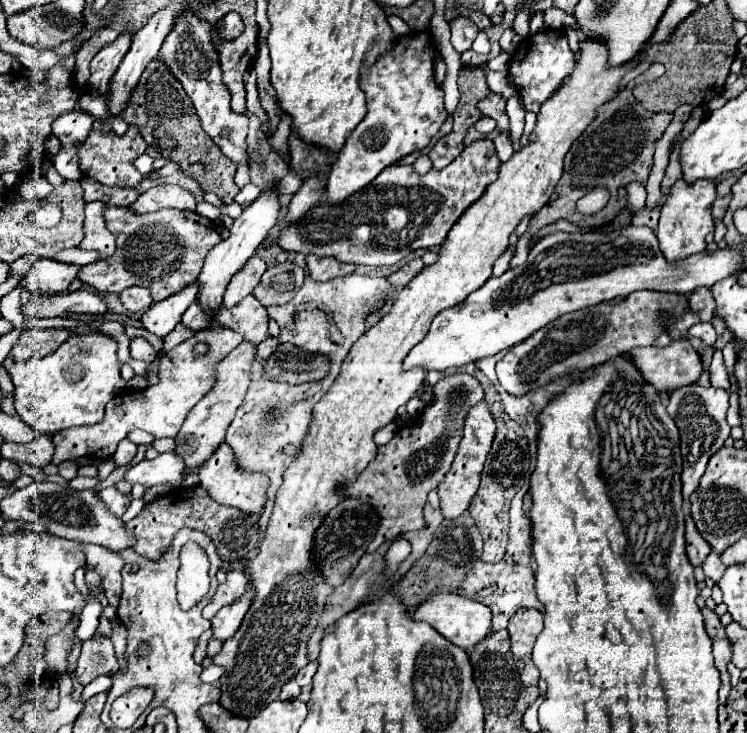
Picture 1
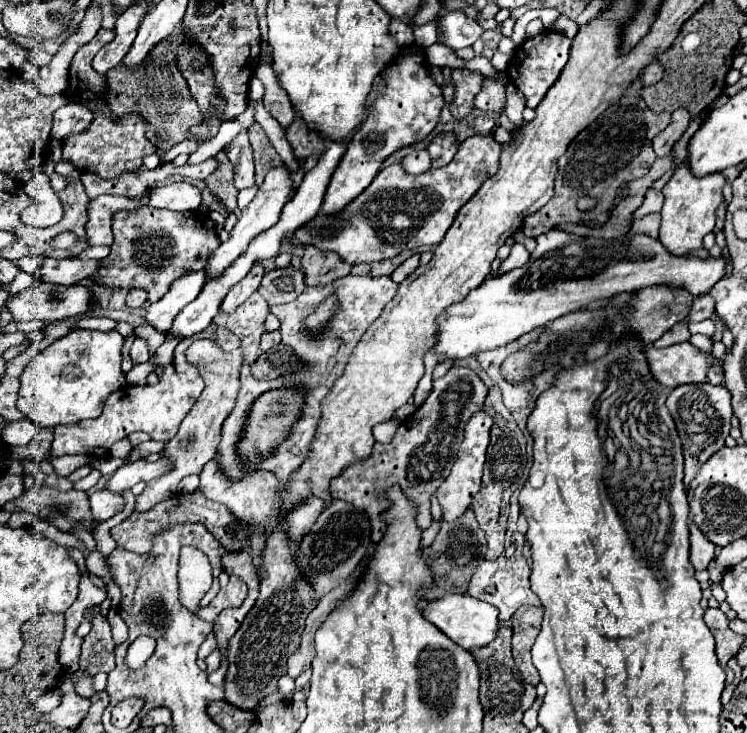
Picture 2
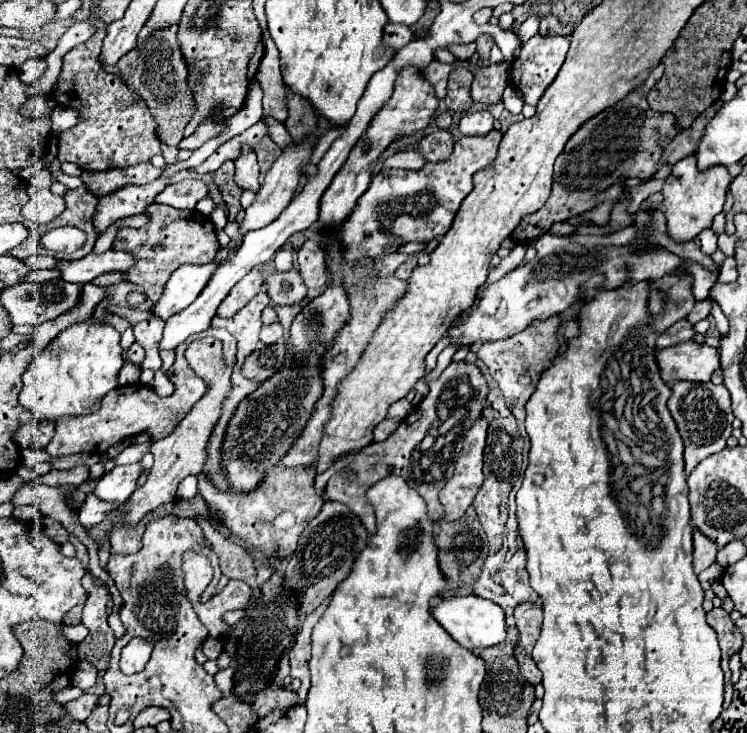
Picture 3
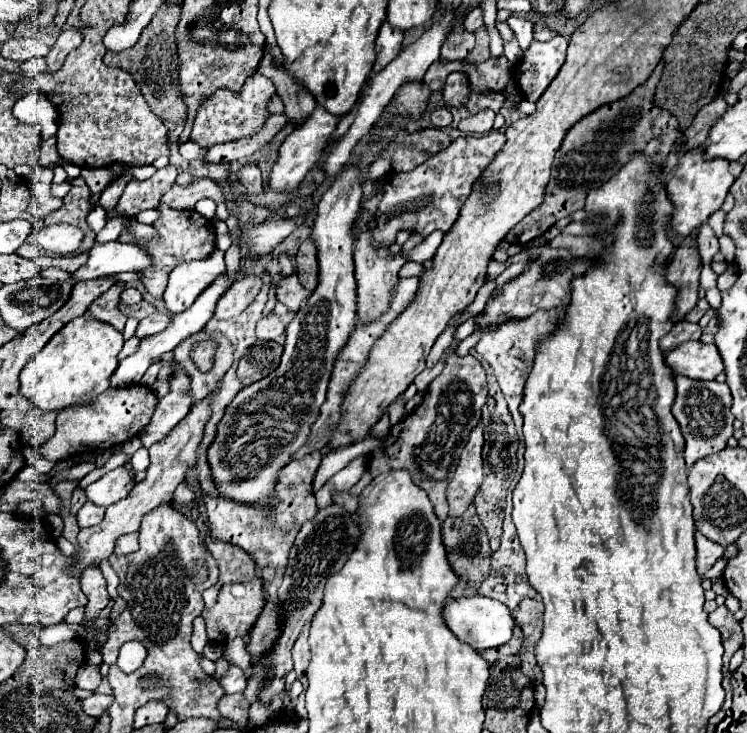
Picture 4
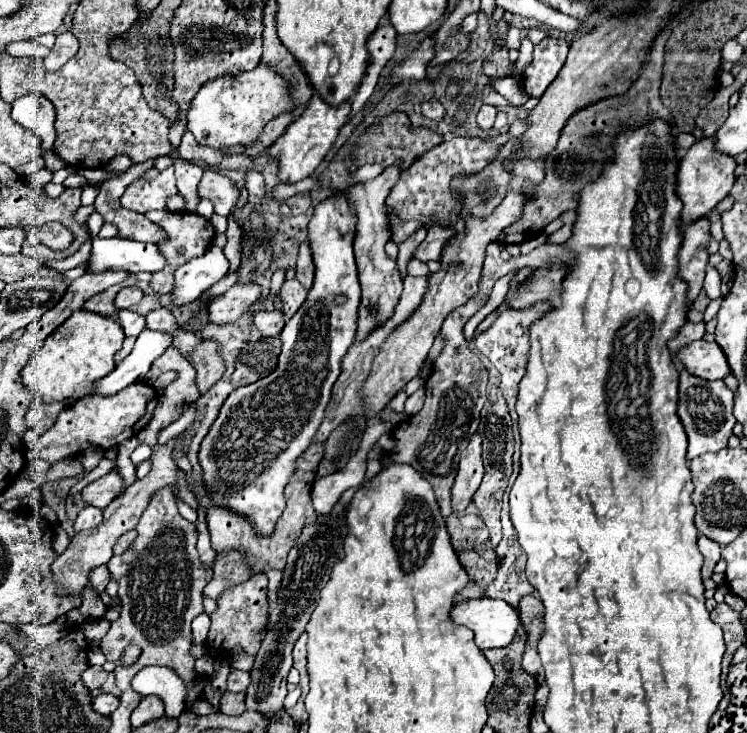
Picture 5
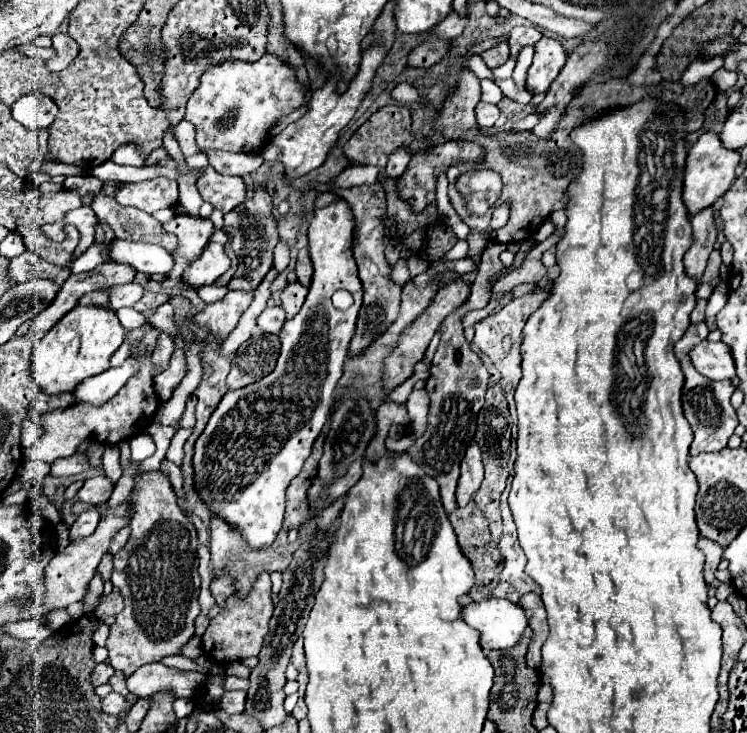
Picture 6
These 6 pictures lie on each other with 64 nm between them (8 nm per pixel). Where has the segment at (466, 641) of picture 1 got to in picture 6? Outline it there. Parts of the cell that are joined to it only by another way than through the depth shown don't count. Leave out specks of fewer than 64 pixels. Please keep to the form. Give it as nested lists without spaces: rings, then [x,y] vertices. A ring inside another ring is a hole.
[[[502,598],[466,604],[462,618],[468,626],[480,632],[480,644],[484,650],[514,648],[528,628],[528,618],[522,606]]]

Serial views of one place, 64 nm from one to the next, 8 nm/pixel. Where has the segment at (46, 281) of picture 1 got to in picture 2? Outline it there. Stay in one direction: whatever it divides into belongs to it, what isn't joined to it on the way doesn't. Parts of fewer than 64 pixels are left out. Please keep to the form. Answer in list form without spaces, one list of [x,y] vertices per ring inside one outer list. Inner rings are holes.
[[[48,258],[42,268],[38,270],[42,280],[54,282],[54,284],[78,284],[86,278],[92,278],[94,272],[98,272],[102,260],[82,260],[82,258],[70,258],[70,260],[54,260]]]

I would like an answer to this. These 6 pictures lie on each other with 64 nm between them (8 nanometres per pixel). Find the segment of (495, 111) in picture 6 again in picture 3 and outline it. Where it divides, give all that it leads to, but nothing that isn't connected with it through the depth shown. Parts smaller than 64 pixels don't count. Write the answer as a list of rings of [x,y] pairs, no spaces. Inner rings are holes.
[[[488,110],[472,112],[472,114],[466,114],[464,120],[460,120],[460,132],[468,136],[480,136],[480,134],[488,134],[492,130],[492,124],[494,124],[492,112]]]

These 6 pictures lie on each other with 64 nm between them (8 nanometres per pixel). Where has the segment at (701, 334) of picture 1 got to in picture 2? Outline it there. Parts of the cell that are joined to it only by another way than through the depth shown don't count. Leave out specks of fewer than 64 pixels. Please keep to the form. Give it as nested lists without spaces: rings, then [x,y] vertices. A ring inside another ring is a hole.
[[[704,320],[704,322],[698,322],[698,324],[690,324],[690,332],[692,334],[706,334],[712,338],[712,334],[716,332],[716,326],[712,320]]]

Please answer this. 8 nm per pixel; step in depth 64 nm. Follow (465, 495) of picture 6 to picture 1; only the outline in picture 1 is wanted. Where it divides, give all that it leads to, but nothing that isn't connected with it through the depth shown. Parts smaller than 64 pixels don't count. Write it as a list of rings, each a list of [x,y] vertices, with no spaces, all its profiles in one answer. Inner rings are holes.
[[[480,402],[474,408],[470,408],[470,414],[468,414],[466,424],[464,424],[464,436],[462,436],[460,448],[456,452],[456,458],[452,462],[452,468],[450,468],[450,472],[446,474],[446,478],[438,486],[440,508],[442,508],[442,514],[444,514],[446,520],[458,518],[470,506],[470,500],[474,498],[474,494],[476,494],[476,490],[480,486],[482,466],[484,466],[486,456],[490,452],[490,444],[492,444],[494,432],[496,432],[494,418],[492,418],[486,402]]]

